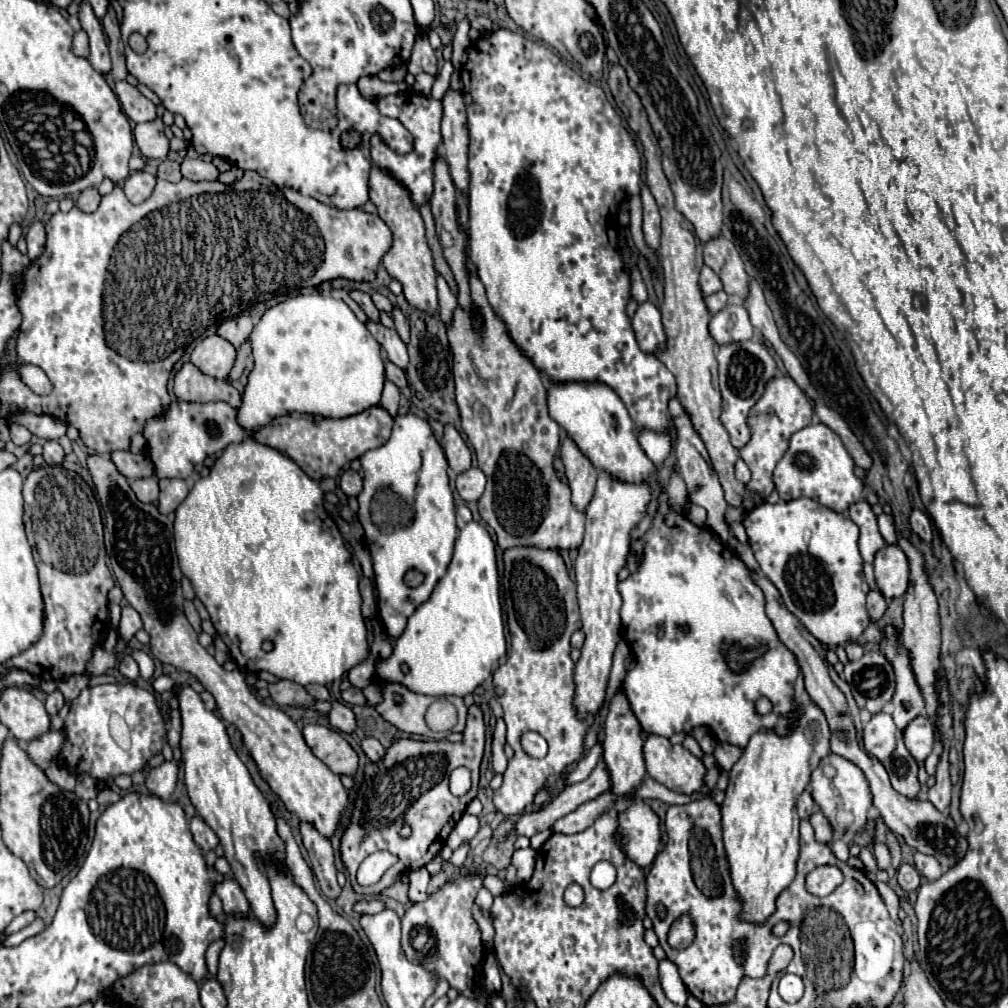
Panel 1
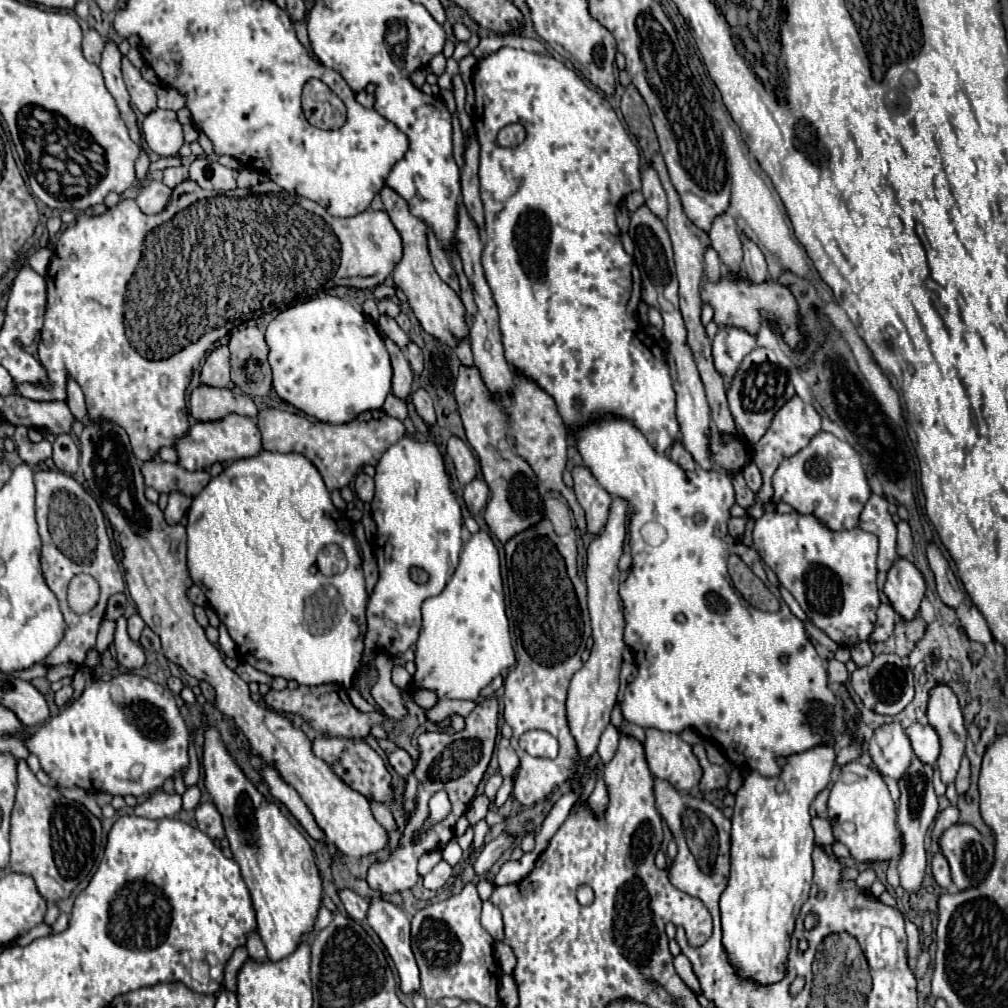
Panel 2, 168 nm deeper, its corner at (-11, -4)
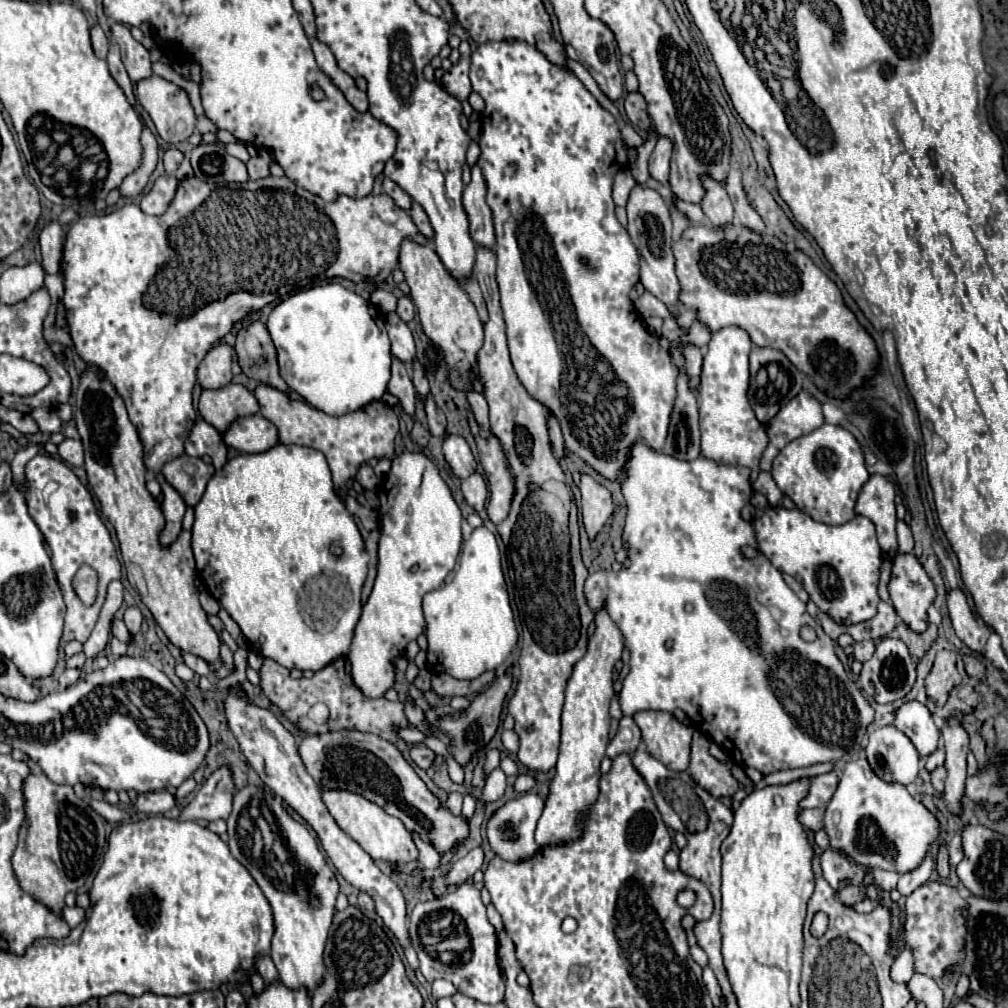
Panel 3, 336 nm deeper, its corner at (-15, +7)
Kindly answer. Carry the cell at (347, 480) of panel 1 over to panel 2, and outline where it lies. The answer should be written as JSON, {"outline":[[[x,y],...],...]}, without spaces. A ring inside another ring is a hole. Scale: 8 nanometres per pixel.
{"outline":[[[365,472],[357,474],[355,478],[355,494],[361,502],[371,502],[373,500],[373,490],[375,490],[375,484],[373,484],[373,478],[367,476]]]}

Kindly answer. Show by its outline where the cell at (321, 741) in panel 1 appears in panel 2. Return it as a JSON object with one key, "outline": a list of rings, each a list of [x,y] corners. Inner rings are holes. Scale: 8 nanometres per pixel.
{"outline":[[[319,736],[313,742],[313,752],[315,752],[315,756],[319,756],[327,764],[331,764],[335,774],[347,786],[361,792],[365,798],[373,798],[383,804],[391,802],[391,776],[385,768],[385,762],[381,760],[381,756],[371,746],[367,746],[367,742],[339,738],[339,736]]]}

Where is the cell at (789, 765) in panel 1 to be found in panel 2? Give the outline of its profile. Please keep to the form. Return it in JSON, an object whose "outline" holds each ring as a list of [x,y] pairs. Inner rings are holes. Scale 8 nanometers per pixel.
{"outline":[[[819,744],[799,754],[791,754],[779,760],[781,774],[775,778],[765,778],[759,772],[749,772],[743,786],[737,792],[737,804],[733,812],[733,832],[731,832],[731,874],[725,892],[721,894],[721,924],[723,924],[723,946],[729,954],[733,966],[739,968],[743,978],[753,978],[761,984],[771,984],[783,980],[787,970],[789,936],[793,932],[795,916],[801,904],[809,896],[813,880],[813,828],[809,806],[813,798],[827,788],[831,782],[831,772],[835,770],[835,750],[833,746]]]}

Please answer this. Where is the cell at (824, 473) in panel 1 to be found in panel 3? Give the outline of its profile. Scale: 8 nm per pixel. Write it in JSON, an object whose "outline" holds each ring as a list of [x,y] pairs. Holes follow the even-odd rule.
{"outline":[[[829,423],[787,443],[775,457],[771,475],[777,487],[791,497],[803,513],[825,525],[843,525],[855,517],[853,507],[857,493],[869,479],[857,439],[847,429]]]}

